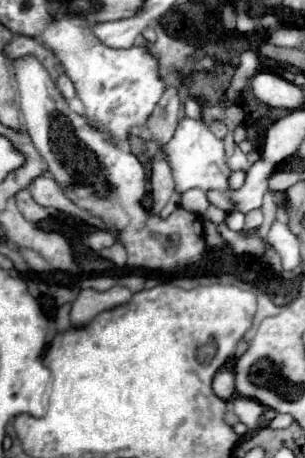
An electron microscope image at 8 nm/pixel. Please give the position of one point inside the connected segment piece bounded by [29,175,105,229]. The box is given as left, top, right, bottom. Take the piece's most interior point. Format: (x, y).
(44, 190)

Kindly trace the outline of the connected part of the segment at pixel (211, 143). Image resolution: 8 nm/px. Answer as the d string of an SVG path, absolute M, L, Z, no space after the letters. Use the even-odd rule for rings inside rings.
M181 119L179 125L177 125L177 131L171 139L171 143L165 145L165 157L173 169L173 177L175 177L175 189L179 193L187 191L187 189L193 189L193 187L199 187L203 191L211 191L211 189L217 189L221 193L229 193L231 187L229 187L229 175L231 175L231 169L225 161L225 149L223 149L223 141L217 139L209 127L201 121L195 121L195 119Z

